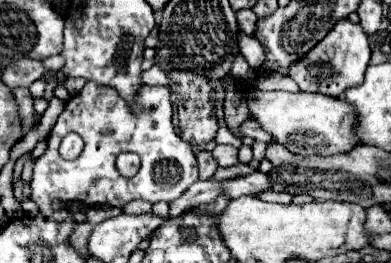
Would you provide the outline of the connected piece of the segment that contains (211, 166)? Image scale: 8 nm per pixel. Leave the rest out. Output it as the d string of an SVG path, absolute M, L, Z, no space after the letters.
M196 152L198 158L198 170L200 170L200 180L210 180L218 168L216 160L212 158L210 152Z

